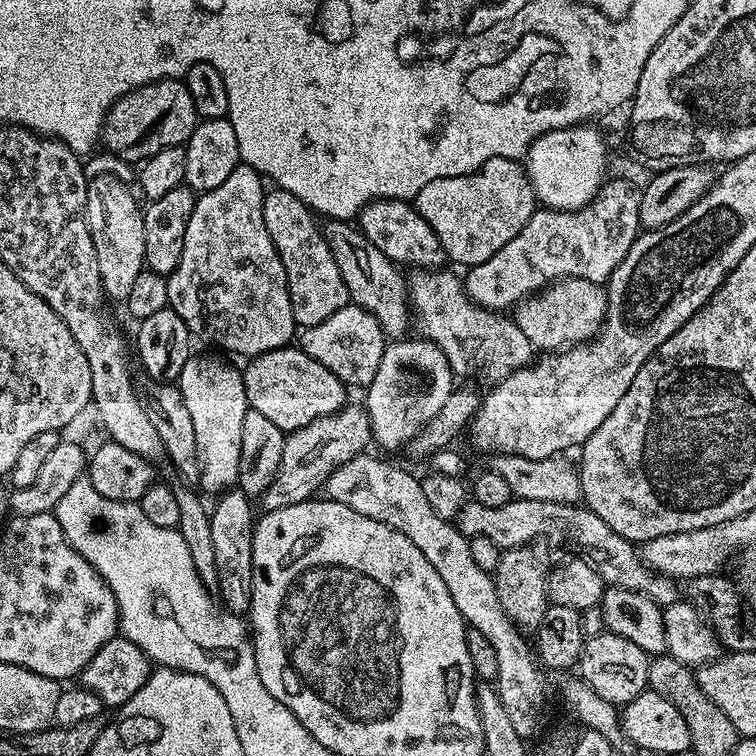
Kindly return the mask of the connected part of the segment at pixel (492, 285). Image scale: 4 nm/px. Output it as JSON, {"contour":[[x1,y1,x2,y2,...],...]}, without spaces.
{"contour":[[609,179,600,187,600,193,576,212,537,207,526,226,493,258,473,265,467,271,464,281,468,296,489,311,502,312,557,280,586,278,595,284,604,284,622,258,626,258,641,231,638,218,640,194,641,189,628,180]]}

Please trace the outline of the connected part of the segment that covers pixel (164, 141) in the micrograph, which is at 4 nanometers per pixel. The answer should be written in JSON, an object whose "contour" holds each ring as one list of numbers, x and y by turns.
{"contour":[[183,79,155,80,153,84,136,88,130,94,118,98,118,102,114,102,114,106,108,111,104,119,102,144,105,144,120,160,143,162,154,154,158,154,158,150,187,145,188,139,194,134,197,123,198,117,194,110,194,98,190,98,190,90,186,90]]}

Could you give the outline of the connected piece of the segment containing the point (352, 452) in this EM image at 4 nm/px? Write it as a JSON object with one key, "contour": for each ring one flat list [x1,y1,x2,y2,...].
{"contour":[[352,402,345,403,334,414,310,422,310,426,287,433,276,477,258,496,258,504,260,502,264,512,273,512,313,499,314,494,323,489,330,474,342,466,342,462,365,455,369,451,368,444,372,443,372,422,368,418,367,407,360,405,359,408]]}

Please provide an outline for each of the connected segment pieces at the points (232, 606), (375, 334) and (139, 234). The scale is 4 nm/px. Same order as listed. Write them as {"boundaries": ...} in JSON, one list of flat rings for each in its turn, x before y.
{"boundaries":[[[239,486,219,493,215,500,216,505,210,508,210,535,214,542,214,562,218,562,218,596,224,599,225,609,236,612,232,614,244,614,252,607,253,501]],[[350,302,342,310,330,314,326,322,307,329,303,335,304,353,322,362,322,366,326,366,326,370,330,370,344,385,367,386,374,374,378,374,378,366,382,362,382,354,386,347,386,337,377,320,357,304]],[[92,176,86,194,86,218,90,238,94,242,94,254,98,254,98,274,109,301,127,301,140,272,145,271,143,237,144,213,136,205,137,193,127,188,116,176]]]}

